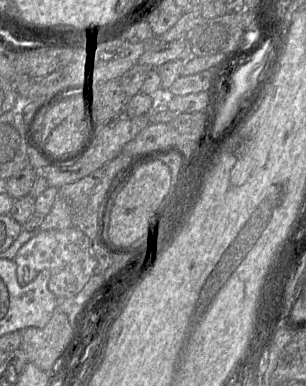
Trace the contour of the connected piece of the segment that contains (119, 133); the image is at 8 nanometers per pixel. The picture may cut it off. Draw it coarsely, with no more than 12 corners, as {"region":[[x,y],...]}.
{"region":[[148,116],[105,122],[81,158],[36,171],[56,188],[78,181],[119,155]]}

